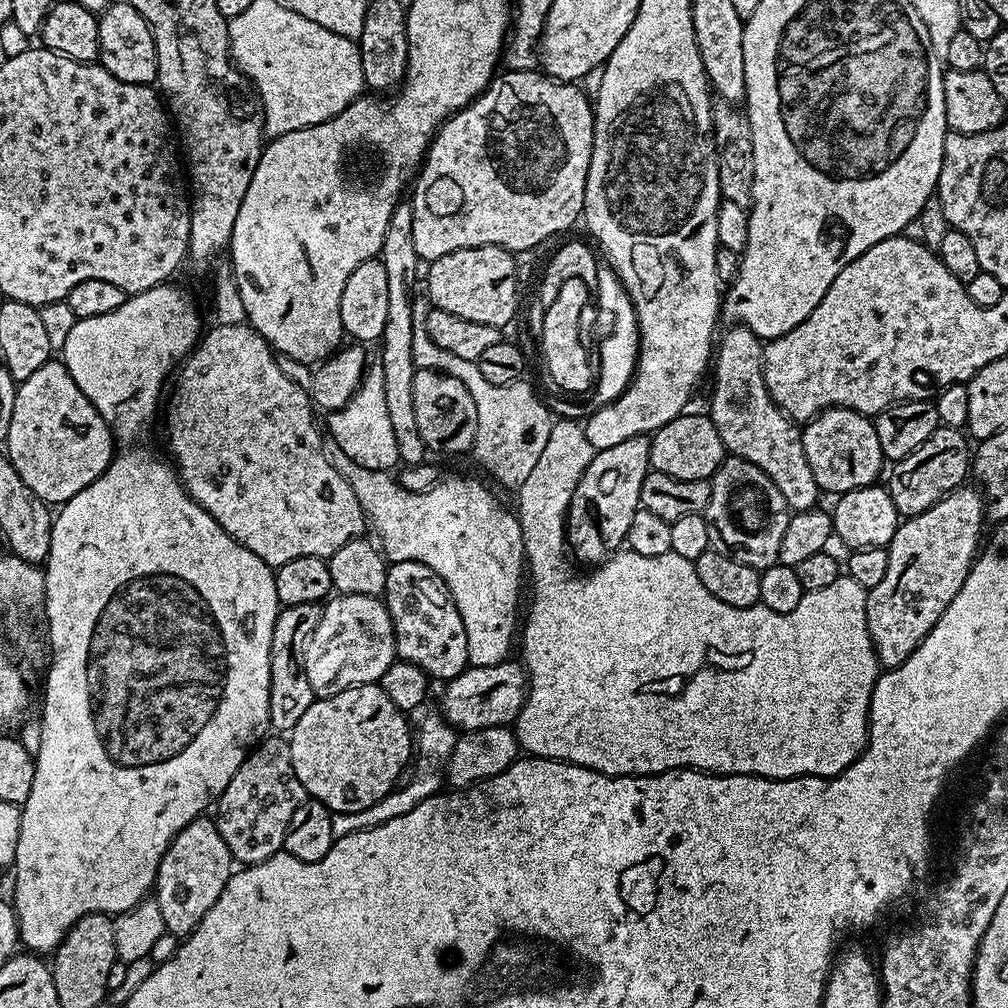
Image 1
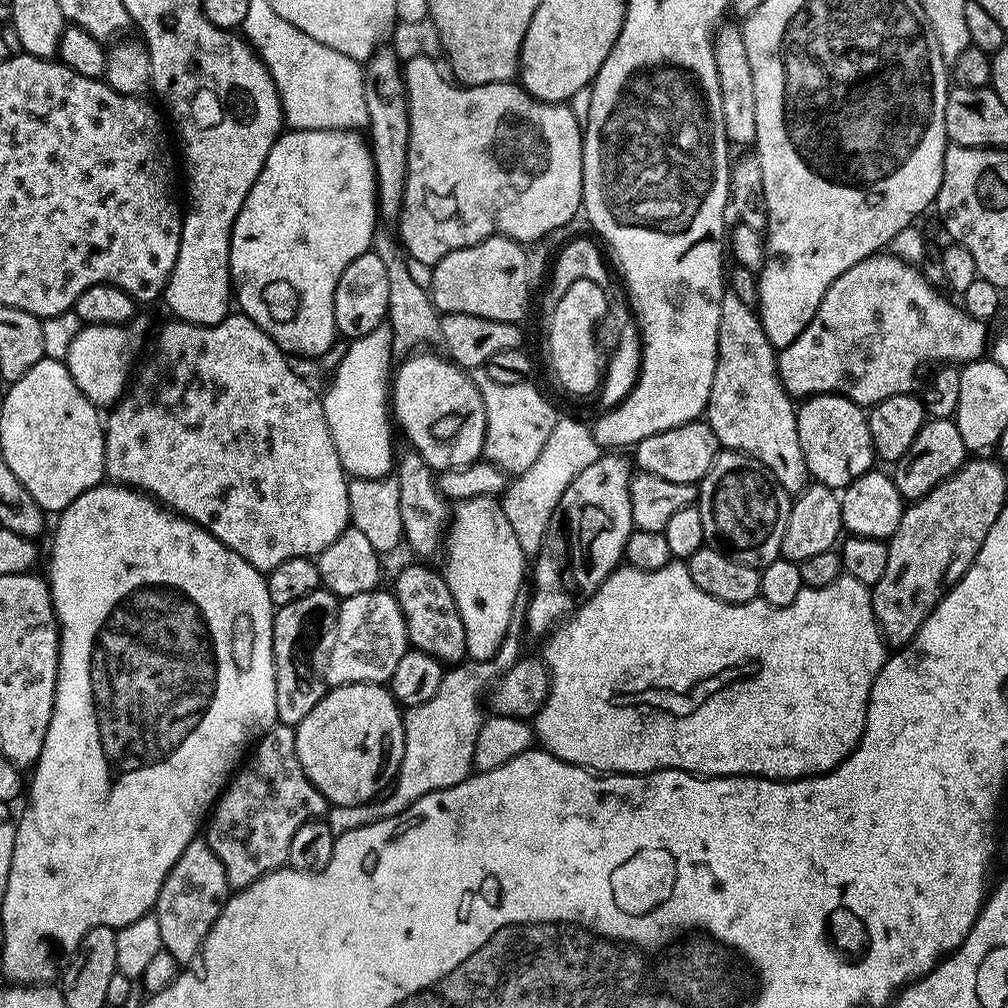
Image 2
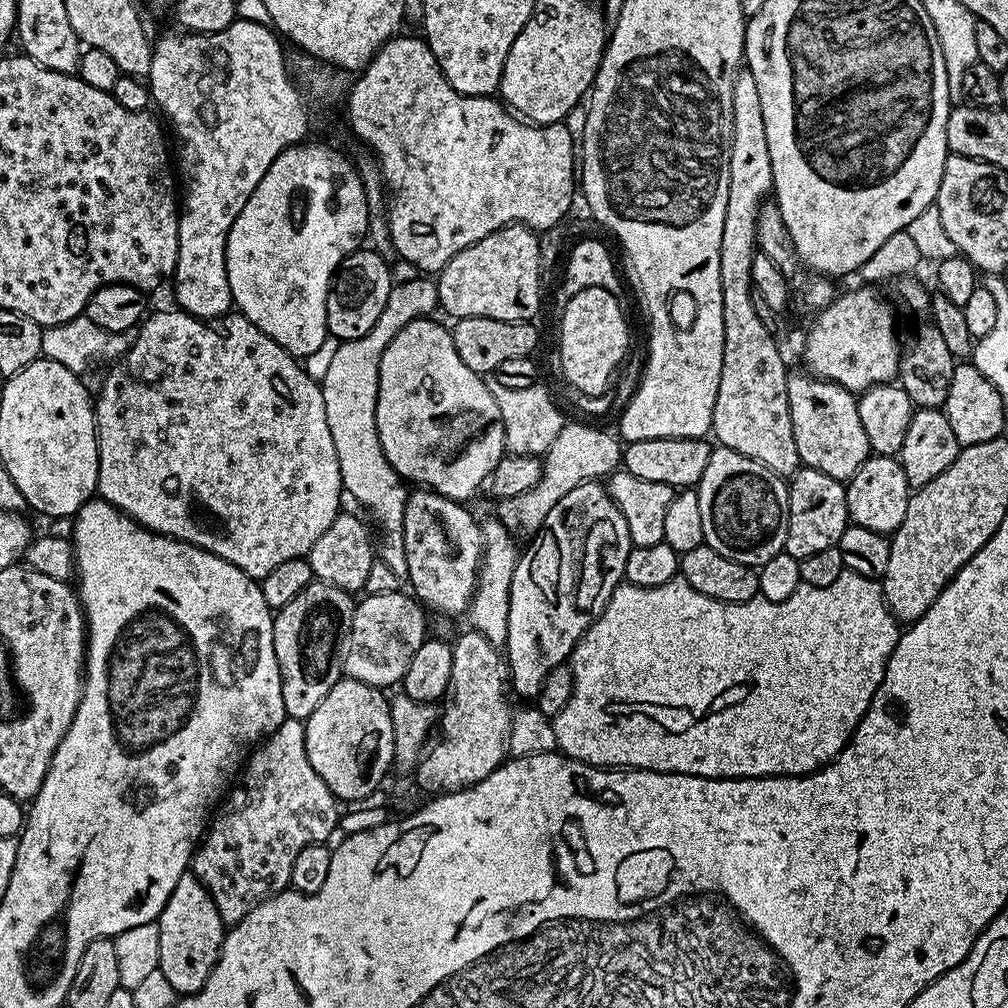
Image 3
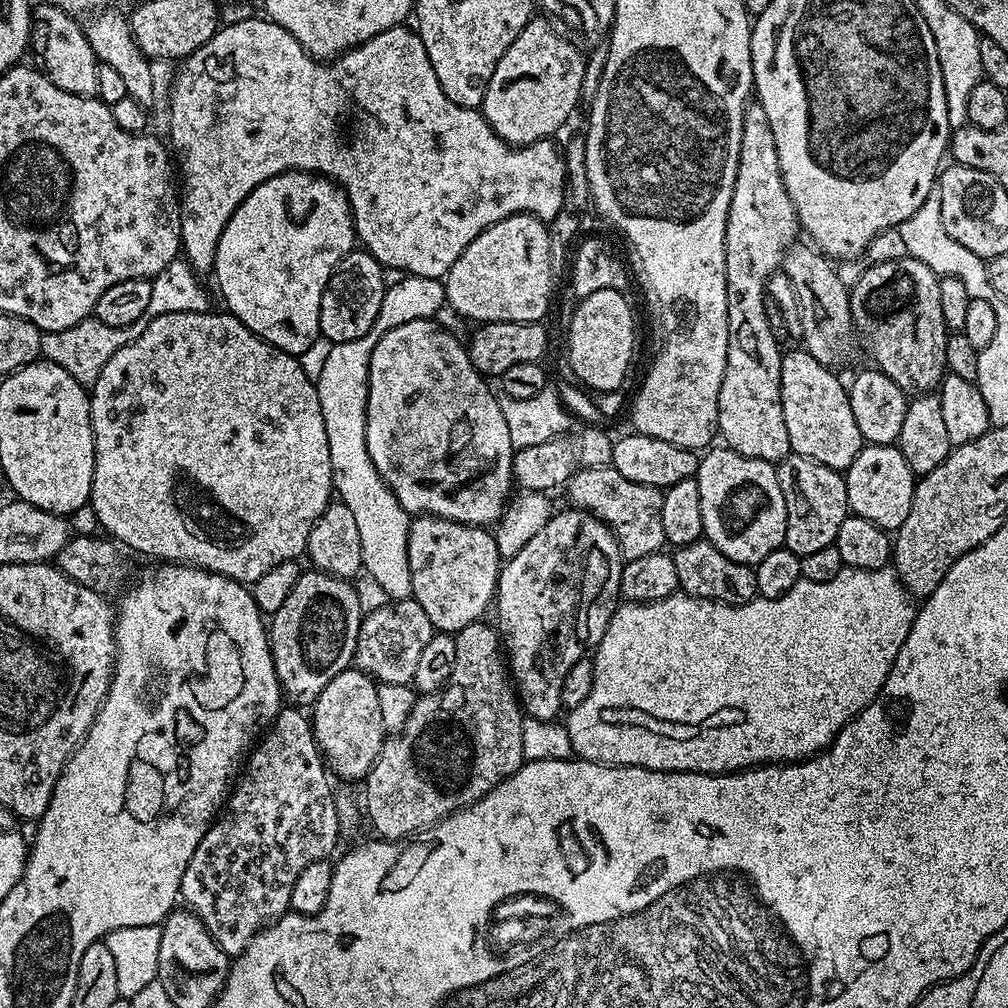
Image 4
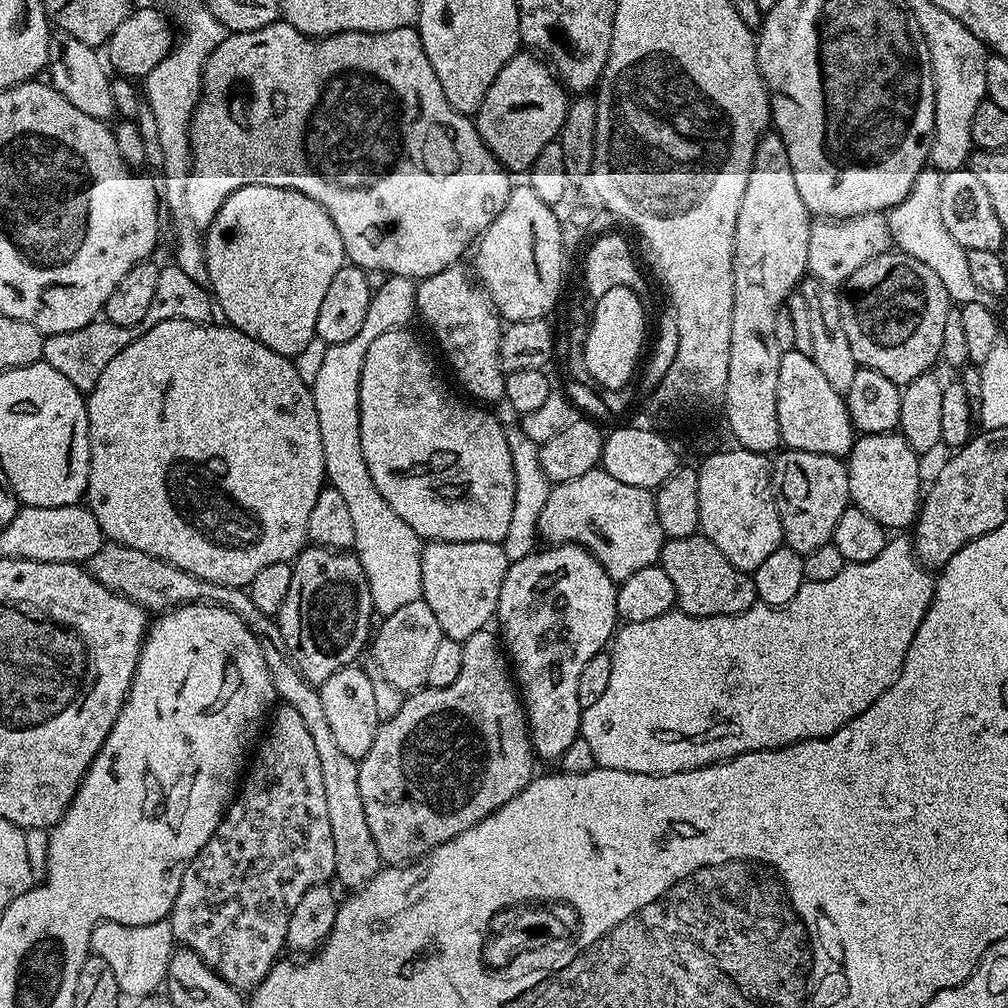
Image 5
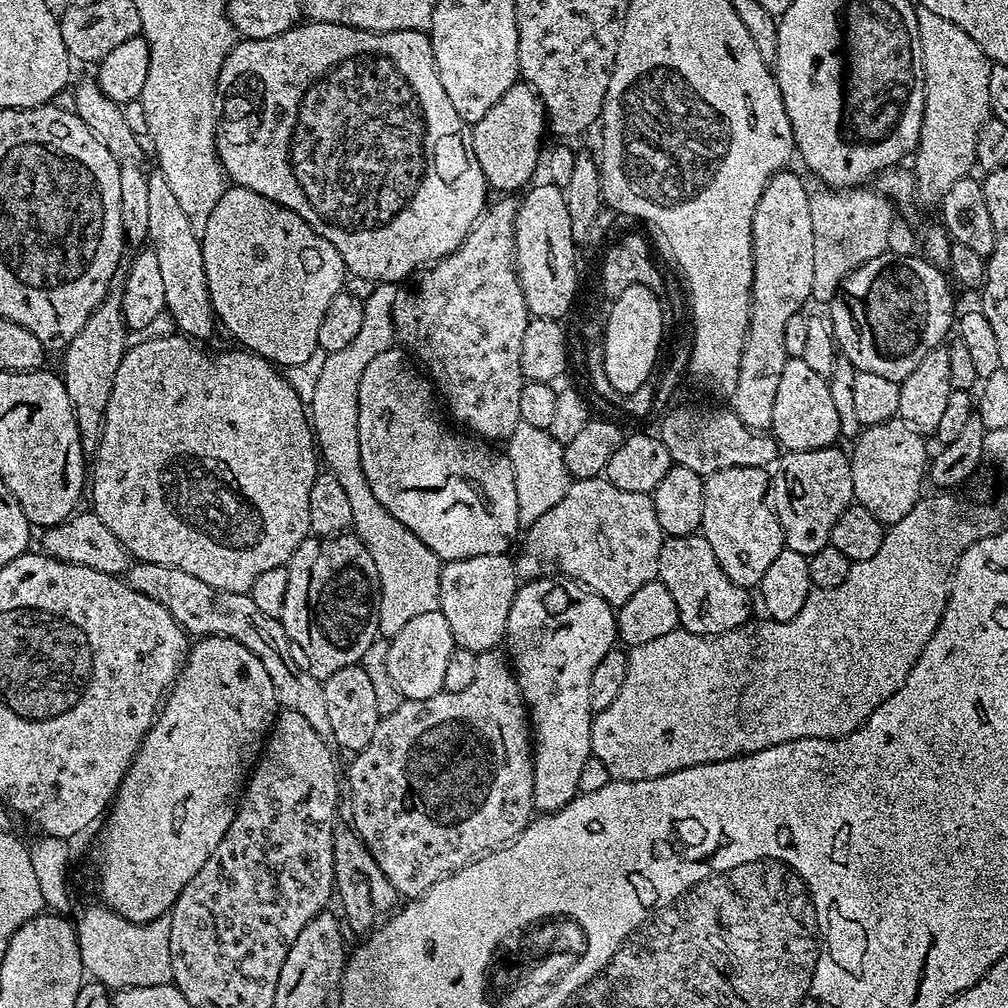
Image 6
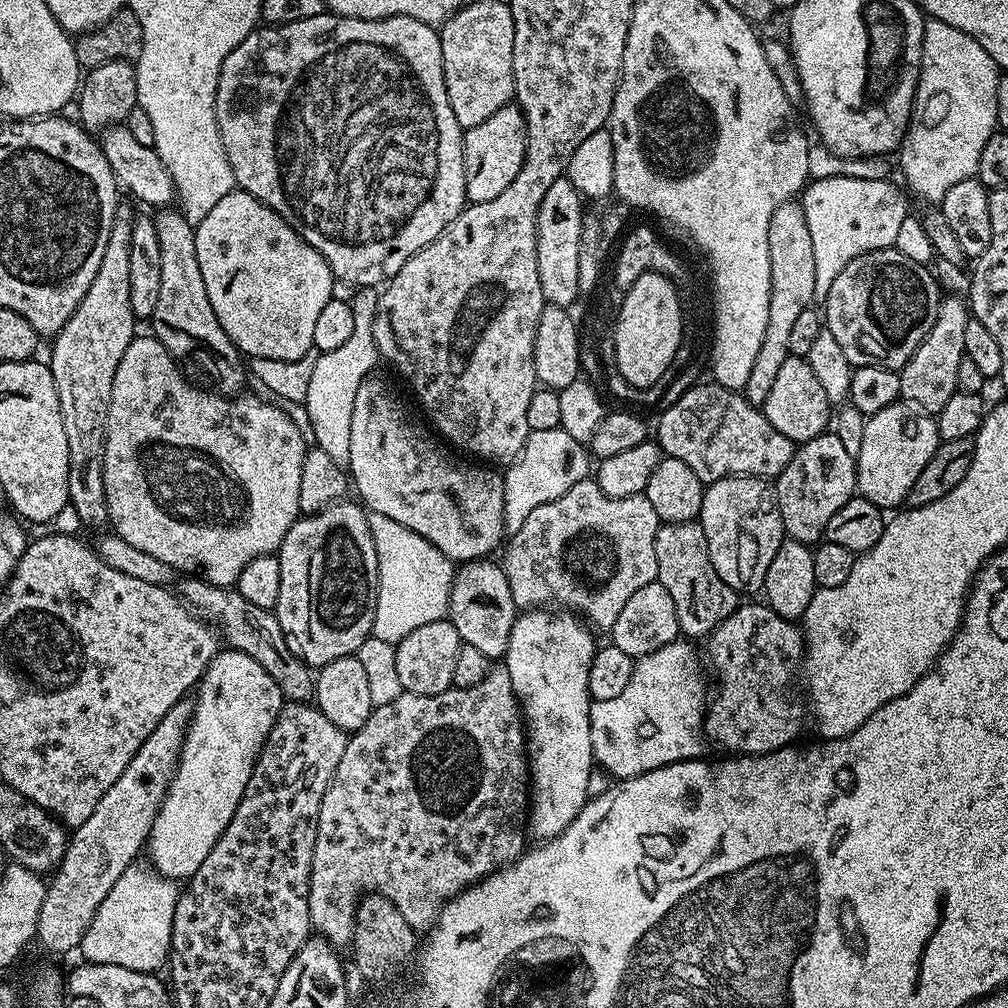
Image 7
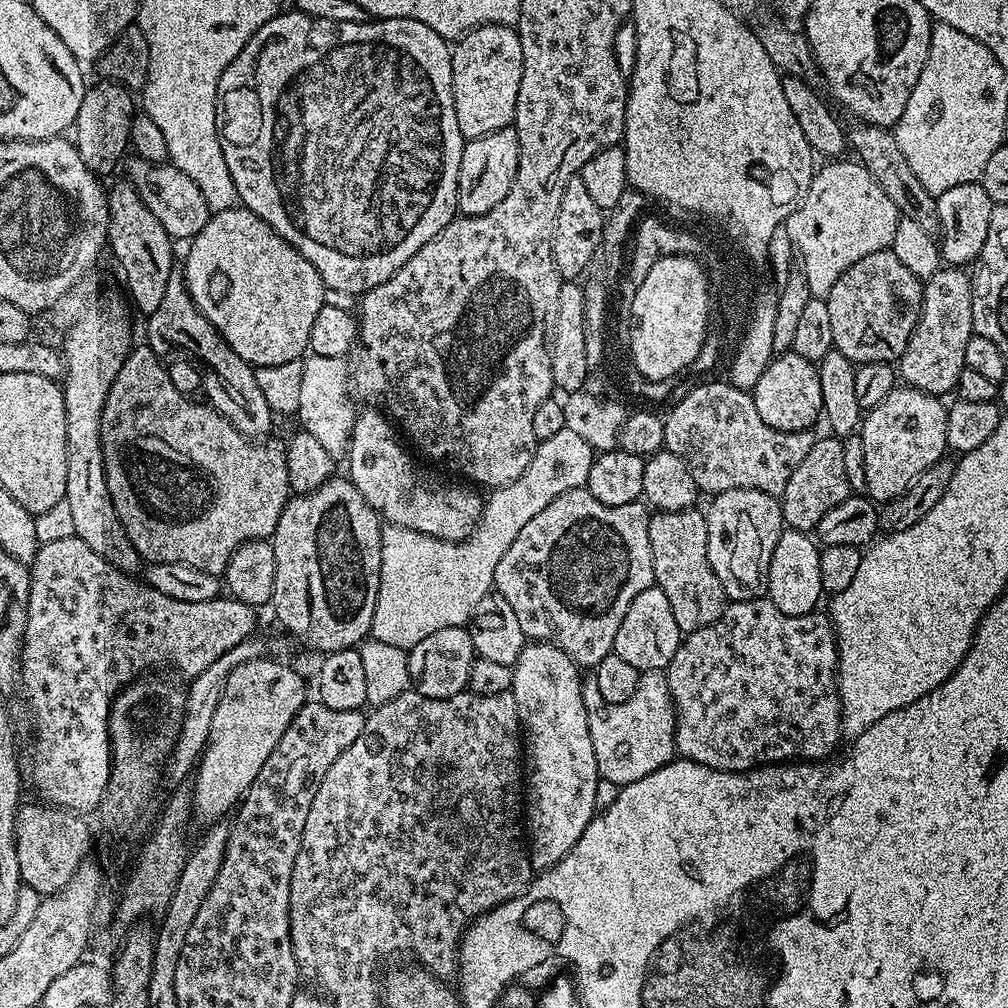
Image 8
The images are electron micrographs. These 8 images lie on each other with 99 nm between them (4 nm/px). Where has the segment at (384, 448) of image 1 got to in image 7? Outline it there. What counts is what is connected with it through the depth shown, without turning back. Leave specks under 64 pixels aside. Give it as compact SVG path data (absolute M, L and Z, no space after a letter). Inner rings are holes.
M360 286L350 296L354 310L354 330L350 338L338 350L319 353L310 388L303 407L308 408L308 424L312 427L315 447L321 448L334 462L347 466L350 462L350 421L354 419L354 398L358 386L367 376L373 375L375 364L380 360L380 351L374 342L374 314L378 306L381 289L376 286ZM369 511L368 525L378 554L380 575L372 635L382 638L382 642L397 645L410 630L418 630L418 626L426 626L426 622L438 622L447 617L454 564L429 540L394 522L394 518L386 518L386 514Z

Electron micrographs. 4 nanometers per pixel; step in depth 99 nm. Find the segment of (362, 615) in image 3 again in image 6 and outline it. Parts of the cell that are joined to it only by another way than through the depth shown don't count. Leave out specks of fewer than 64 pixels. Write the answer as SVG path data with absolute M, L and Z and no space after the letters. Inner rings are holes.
M439 610L422 612L410 618L388 640L386 654L386 670L390 670L390 678L394 678L394 686L398 686L401 697L405 700L421 700L434 698L434 694L444 691L446 661L457 647L450 622L446 622Z

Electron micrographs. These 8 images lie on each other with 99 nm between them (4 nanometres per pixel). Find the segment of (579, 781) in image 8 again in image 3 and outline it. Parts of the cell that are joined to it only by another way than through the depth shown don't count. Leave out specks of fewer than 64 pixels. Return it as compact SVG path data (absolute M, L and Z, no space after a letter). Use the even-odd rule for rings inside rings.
M586 480L568 489L566 498L546 514L543 528L529 544L532 545L520 552L520 561L516 563L514 578L510 582L506 672L513 693L516 691L520 696L535 698L540 695L548 675L571 657L584 632L599 618L602 610L606 610L606 602L610 602L614 590L624 580L626 558L634 545L626 518L622 518L622 510L618 510L612 501L607 487L596 480Z

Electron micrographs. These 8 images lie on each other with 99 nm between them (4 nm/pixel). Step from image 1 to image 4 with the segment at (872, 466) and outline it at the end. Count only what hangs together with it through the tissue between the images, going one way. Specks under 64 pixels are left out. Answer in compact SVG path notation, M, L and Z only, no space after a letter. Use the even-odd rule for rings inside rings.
M785 351L780 357L782 374L780 375L780 401L782 402L782 418L786 418L786 434L790 434L790 446L797 456L805 456L822 466L830 466L837 470L846 470L858 458L865 442L858 430L858 422L854 422L854 414L850 411L850 398L845 381L836 377L833 369L822 366L818 358L806 351Z

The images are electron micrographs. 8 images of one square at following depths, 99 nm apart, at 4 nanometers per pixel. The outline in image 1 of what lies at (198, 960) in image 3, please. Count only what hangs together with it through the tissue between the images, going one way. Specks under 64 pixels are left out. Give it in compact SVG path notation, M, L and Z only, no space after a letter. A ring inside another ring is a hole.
M215 819L192 820L170 842L158 866L154 899L162 906L162 922L170 935L189 936L206 918L206 910L218 902L226 882L234 871L234 861L222 834L218 834Z

